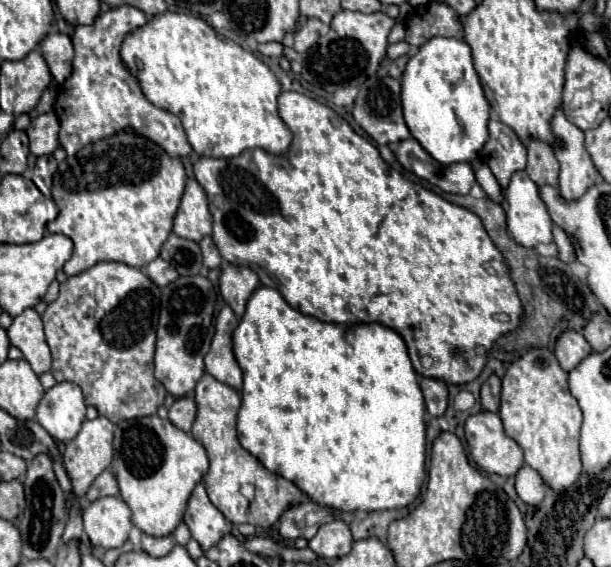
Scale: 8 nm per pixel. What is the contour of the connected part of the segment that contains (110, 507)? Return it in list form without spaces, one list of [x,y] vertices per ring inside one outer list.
[[[108,497],[90,503],[84,509],[84,531],[94,547],[114,549],[128,541],[132,529],[132,511],[122,497]]]

